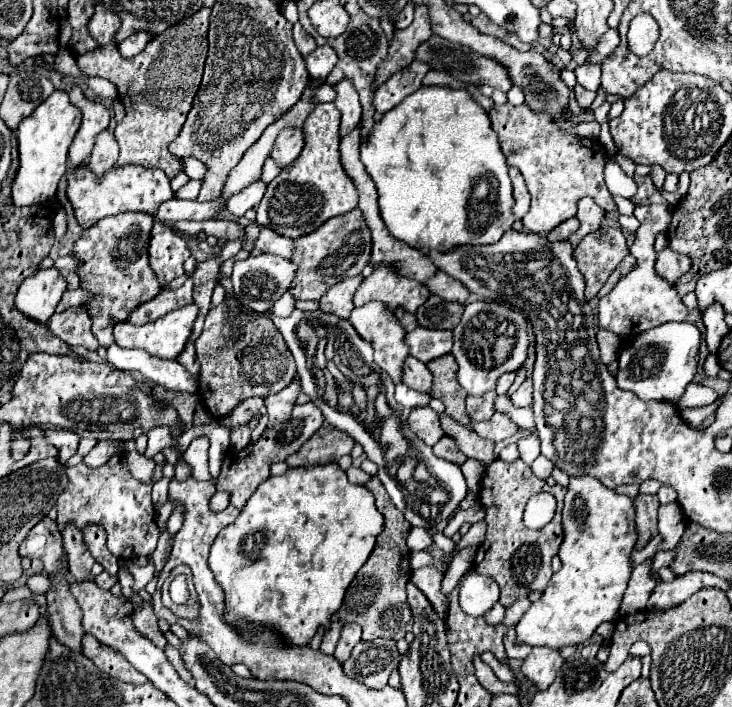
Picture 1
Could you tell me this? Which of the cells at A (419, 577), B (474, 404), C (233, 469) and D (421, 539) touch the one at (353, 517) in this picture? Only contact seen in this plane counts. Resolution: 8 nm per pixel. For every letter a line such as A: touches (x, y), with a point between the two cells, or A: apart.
A: apart
B: apart
C: touches (254, 493)
D: apart

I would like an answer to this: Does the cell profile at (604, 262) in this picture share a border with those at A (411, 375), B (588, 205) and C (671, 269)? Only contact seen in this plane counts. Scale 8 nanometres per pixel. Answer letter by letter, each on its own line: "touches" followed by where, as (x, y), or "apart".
A: apart
B: touches (586, 235)
C: apart

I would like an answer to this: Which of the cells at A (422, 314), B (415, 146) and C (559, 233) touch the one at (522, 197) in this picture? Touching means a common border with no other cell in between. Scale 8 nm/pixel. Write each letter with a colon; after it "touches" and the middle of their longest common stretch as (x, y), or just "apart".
A: apart
B: touches (512, 194)
C: apart

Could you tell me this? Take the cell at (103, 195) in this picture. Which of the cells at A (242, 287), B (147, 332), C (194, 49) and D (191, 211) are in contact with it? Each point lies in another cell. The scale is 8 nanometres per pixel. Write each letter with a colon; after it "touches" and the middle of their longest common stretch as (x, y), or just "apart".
A: apart
B: apart
C: touches (146, 167)
D: touches (161, 203)

